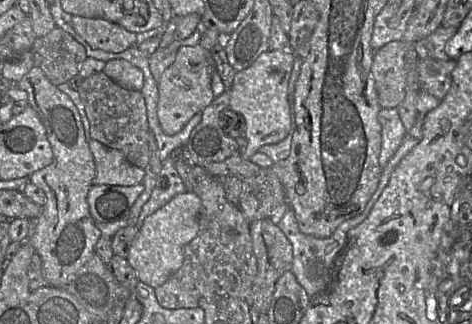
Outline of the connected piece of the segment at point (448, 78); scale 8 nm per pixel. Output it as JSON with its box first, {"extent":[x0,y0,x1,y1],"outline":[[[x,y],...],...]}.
{"extent":[418,59,456,99],"outline":[[[419,59],[418,73],[421,90],[443,99],[451,87],[456,60]]]}

